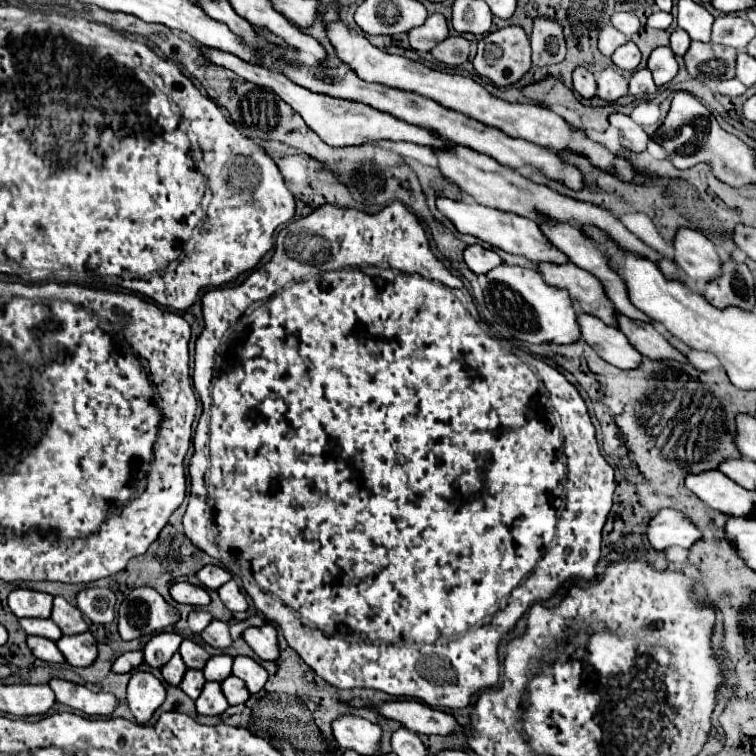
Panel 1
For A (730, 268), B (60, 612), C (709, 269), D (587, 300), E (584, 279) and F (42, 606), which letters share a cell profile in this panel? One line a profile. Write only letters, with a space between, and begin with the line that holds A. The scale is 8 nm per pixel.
A
B
C
D E
F

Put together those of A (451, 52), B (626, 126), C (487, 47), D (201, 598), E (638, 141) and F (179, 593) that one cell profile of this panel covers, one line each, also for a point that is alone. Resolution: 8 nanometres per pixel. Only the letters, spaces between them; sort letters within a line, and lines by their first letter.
A
B E
C
D F

